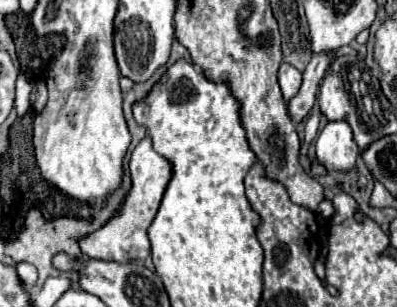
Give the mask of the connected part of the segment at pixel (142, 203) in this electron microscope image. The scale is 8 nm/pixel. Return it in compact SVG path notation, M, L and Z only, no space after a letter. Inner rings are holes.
M143 137L131 153L131 179L133 179L133 187L119 215L115 215L105 227L95 231L93 235L79 241L79 247L87 257L97 259L97 261L127 263L127 261L145 261L147 255L151 253L147 229L151 221L155 219L159 201L163 199L163 193L171 179L171 163L167 161L167 157L159 155L153 149L151 137Z

